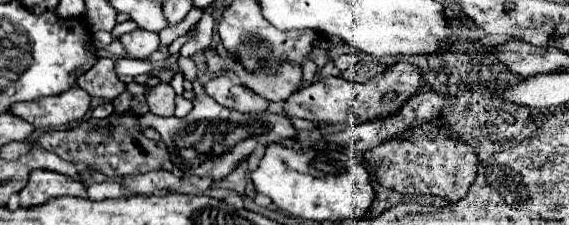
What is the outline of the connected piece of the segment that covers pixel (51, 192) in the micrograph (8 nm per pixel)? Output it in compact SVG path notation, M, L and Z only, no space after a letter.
M34 170L30 174L26 188L20 192L20 206L34 208L60 196L86 198L86 188L82 182L72 180L70 176L50 172L50 170Z

